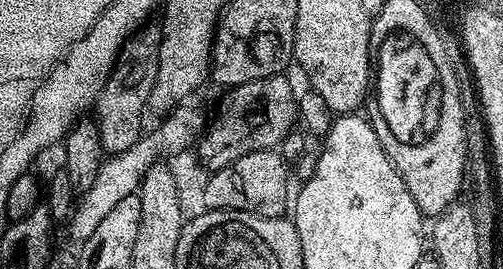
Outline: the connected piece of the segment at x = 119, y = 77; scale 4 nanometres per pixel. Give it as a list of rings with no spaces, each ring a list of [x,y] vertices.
[[[156,21],[143,25],[124,43],[119,53],[115,68],[112,70],[106,85],[100,91],[94,104],[95,120],[101,135],[102,148],[109,154],[124,152],[131,145],[137,143],[144,131],[144,111],[147,112],[150,93],[153,91],[154,81],[157,80],[158,57],[160,56],[161,33],[163,26]]]

